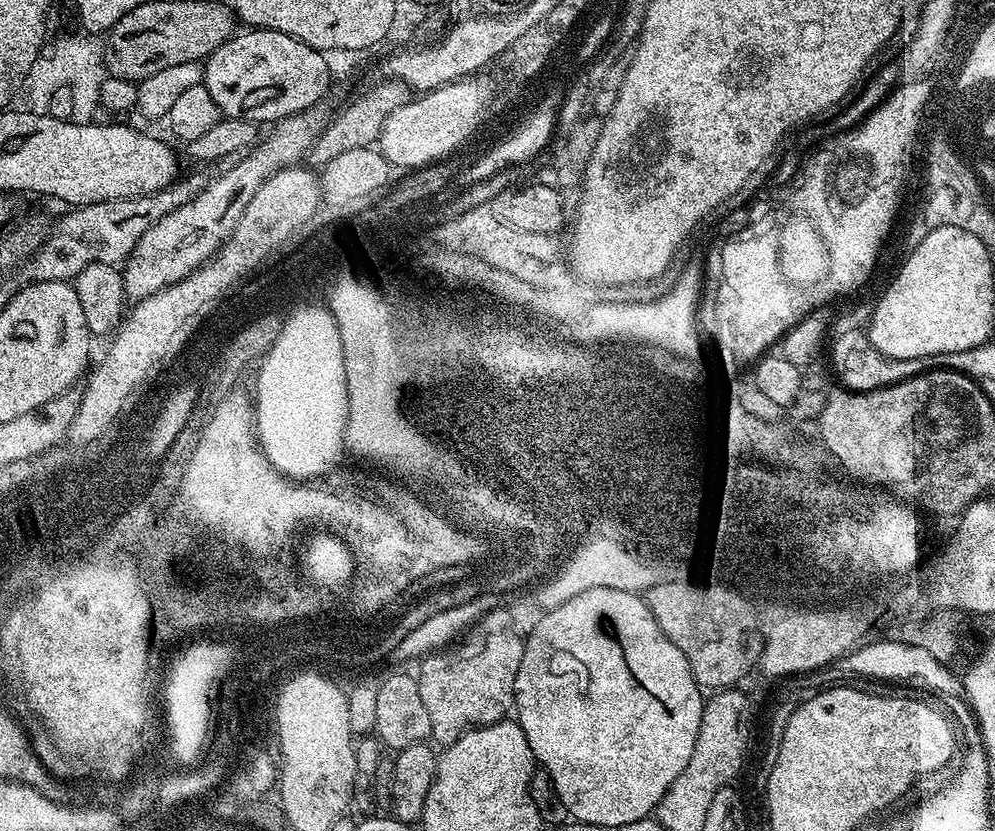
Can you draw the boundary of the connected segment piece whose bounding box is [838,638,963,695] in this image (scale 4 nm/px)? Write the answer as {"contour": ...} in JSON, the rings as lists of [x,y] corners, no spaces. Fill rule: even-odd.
{"contour":[[[895,638],[859,645],[838,664],[844,674],[860,675],[870,681],[882,681],[889,684],[909,684],[920,691],[959,695],[963,691],[961,679],[955,676],[947,665],[936,660],[922,648],[902,643]]]}

